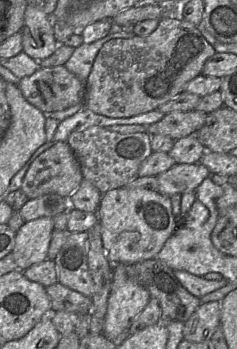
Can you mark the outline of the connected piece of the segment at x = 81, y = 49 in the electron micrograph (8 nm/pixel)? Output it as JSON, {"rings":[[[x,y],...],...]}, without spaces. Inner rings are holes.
{"rings":[[[111,31],[106,37],[92,43],[82,43],[74,49],[73,54],[67,61],[66,68],[70,70],[84,84],[92,70],[96,55],[101,47],[114,38],[130,38],[136,35],[129,31]]]}

